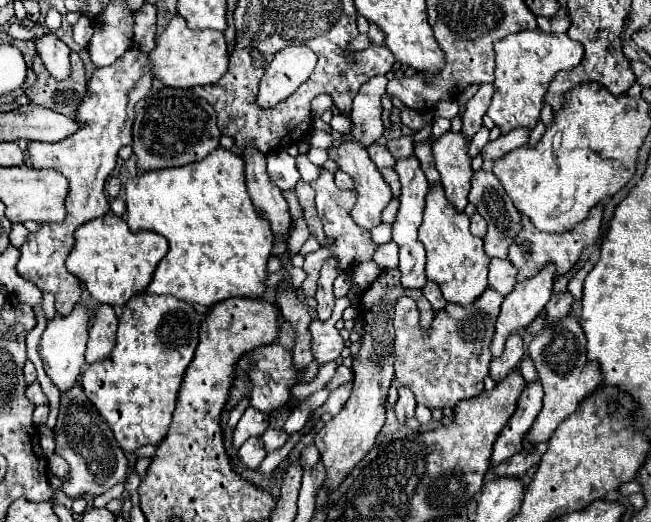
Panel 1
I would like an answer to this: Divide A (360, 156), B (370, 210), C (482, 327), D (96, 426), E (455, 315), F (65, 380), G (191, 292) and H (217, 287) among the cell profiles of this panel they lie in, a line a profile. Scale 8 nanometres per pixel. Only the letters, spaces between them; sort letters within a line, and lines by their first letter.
A B
C E
D
F
G H

